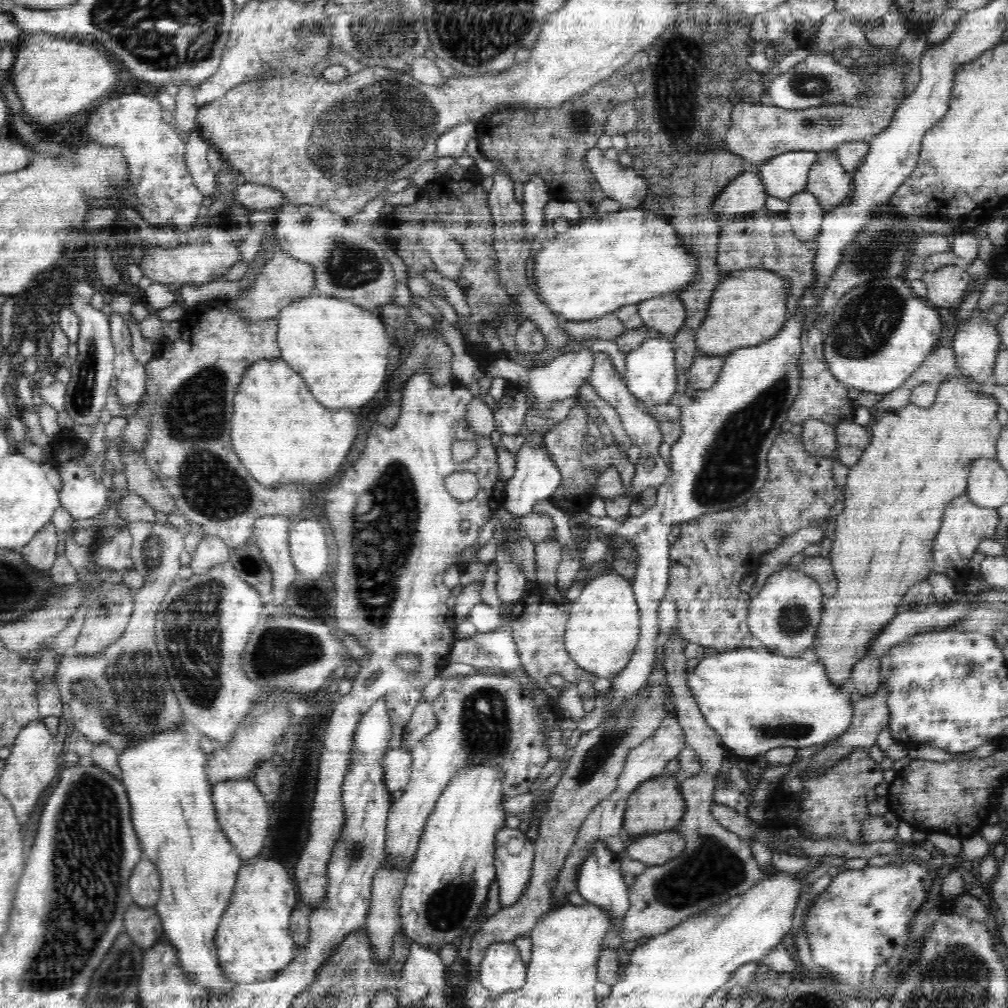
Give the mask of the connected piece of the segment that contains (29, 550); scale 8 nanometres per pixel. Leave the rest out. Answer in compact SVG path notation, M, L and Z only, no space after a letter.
M50 522L40 528L34 538L18 548L23 559L36 570L48 573L54 564L58 546L58 529Z

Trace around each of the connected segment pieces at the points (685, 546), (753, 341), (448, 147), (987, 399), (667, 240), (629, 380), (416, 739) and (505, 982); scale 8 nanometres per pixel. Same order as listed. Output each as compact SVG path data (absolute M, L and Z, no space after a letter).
M781 431L768 450L769 473L766 482L750 500L746 500L746 504L698 516L698 520L690 520L679 525L678 540L671 544L670 548L670 580L667 595L678 608L678 630L682 639L700 647L714 648L718 652L765 648L764 644L750 633L747 617L751 598L749 594L741 592L739 584L747 573L755 570L750 564L758 562L756 556L762 556L764 552L776 548L787 536L814 524L814 520L833 514L832 506L840 498L832 474L833 461L834 458L831 457L812 456L805 449L801 436L795 436L790 431Z
M747 268L720 276L712 293L710 306L696 330L696 346L700 354L725 357L739 348L751 347L770 340L787 321L789 282L780 274L764 269Z
M469 121L444 132L436 140L435 157L453 156L454 158L460 158L460 156L464 156L468 146L478 139L478 125L479 122Z
M961 374L958 376L952 376L946 381L937 384L937 396L934 400L934 404L928 408L920 408L912 404L903 406L901 409L888 411L888 414L881 414L875 425L872 426L872 434L870 435L870 444L868 448L864 450L859 461L850 469L846 482L844 483L843 490L845 502L844 508L841 514L835 516L834 530L830 532L833 539L831 551L829 552L829 558L833 566L834 574L838 578L838 590L832 598L826 598L824 600L824 610L822 610L822 620L820 620L820 628L816 632L814 637L814 652L816 658L826 669L826 674L830 679L830 682L834 686L843 686L843 684L850 678L850 672L854 669L854 666L868 656L867 651L871 646L870 642L874 638L880 635L880 632L884 631L884 628L897 616L900 609L900 603L904 600L906 592L914 587L918 582L927 578L930 574L930 570L934 568L934 561L932 561L932 544L936 534L942 526L942 520L945 512L946 505L957 496L964 494L968 484L968 472L972 468L973 463L978 459L996 459L996 446L998 437L1000 436L1001 428L996 417L998 412L999 402L996 402L995 396L984 395L980 391L974 391L974 385L976 382L969 380Z
M641 207L622 208L572 223L566 232L558 235L547 235L543 248L534 256L532 289L554 314L567 321L588 321L658 295L678 294L693 281L696 269L696 257L688 253L666 220Z
M645 337L641 344L626 353L625 383L628 391L648 405L670 403L674 396L678 396L678 382L681 374L677 370L673 341L665 338Z
M418 700L418 706L414 708L408 724L403 730L403 746L406 750L412 750L429 732L435 729L437 724L432 701Z
M498 941L486 949L479 966L479 981L493 996L521 989L526 979L526 964L513 942Z

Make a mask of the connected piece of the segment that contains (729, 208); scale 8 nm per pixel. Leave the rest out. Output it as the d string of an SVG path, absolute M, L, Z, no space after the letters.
M754 167L736 176L722 193L716 196L710 209L714 211L718 225L730 222L731 218L742 213L760 211L768 198L766 188Z

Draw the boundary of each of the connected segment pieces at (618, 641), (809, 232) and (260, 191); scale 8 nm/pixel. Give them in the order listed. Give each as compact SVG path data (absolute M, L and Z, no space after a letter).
M602 574L588 582L576 602L571 604L572 610L564 637L564 644L568 655L578 664L579 668L594 674L596 677L610 678L626 668L636 650L640 636L640 616L638 603L633 592L633 587L628 579L621 575Z
M805 191L794 194L787 201L786 215L798 241L814 241L821 231L826 213L817 197Z
M250 182L239 185L230 199L234 204L240 203L252 211L266 211L268 208L276 208L286 202L282 191Z

